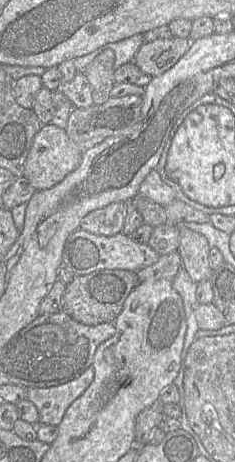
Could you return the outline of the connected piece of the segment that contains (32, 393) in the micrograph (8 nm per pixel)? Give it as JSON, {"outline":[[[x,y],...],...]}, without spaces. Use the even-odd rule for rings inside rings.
{"outline":[[[92,365],[78,378],[53,387],[27,388],[26,400],[35,405],[39,425],[58,426],[68,407],[88,388],[94,379]]]}

